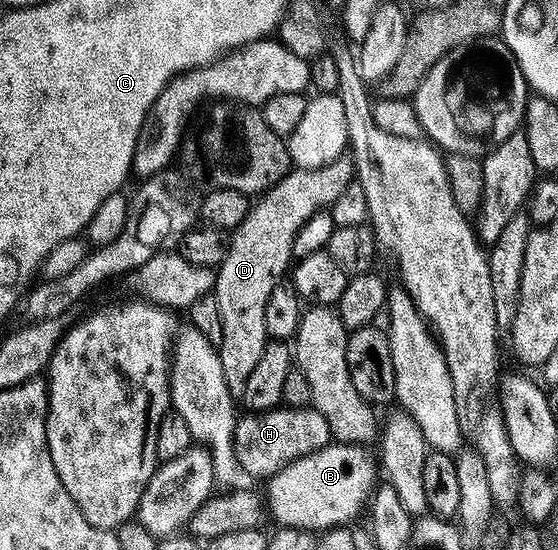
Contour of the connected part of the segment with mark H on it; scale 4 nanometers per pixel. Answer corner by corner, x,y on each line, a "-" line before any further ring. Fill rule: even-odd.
281,399
270,405
247,405
234,413
226,429
226,449
250,477
268,479
288,463
331,444
330,428
324,415
313,407
294,408

